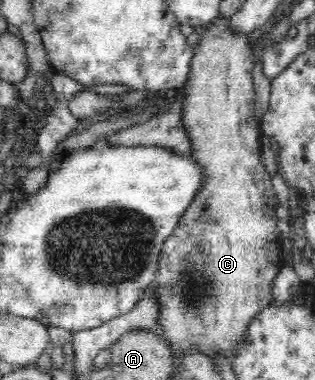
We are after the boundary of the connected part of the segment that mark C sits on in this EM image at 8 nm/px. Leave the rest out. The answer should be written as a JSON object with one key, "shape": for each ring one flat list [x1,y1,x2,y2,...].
{"shape":[[219,17,208,24,209,28,206,33,201,36,198,43,198,48,194,50,192,64,190,65,190,73,188,73,188,79,184,87,184,96,182,99,182,111,183,111,183,125,185,131,190,138,192,144,192,153,190,158,198,162,198,166,202,166,202,172,204,172,204,183,200,187,200,191,196,193,194,201,190,203,190,207,184,211,180,221,176,226,176,229,172,232,172,235,166,239,163,243,160,254,160,262,158,265,158,275,154,281,157,289,157,302,160,307,158,310,157,320,159,321,160,333,163,333,163,337,167,338,168,343,171,343,172,347,176,349,176,353,182,354,188,353,190,349,199,349,204,351,204,355,209,357,212,362,216,359,214,353,221,353,231,363,230,359,238,353,238,345,242,343,244,335,246,335,246,327,252,323,254,315,258,315,265,307,270,307,274,303,274,296,272,296,272,285,274,285,274,279,280,272,280,269,284,266,284,260,277,253,280,244,280,238,282,237,278,232,278,216,276,216,276,206,272,204,275,192,272,186,272,176,267,175,266,168,261,162,261,141,263,136,261,123,256,119,254,114,254,98,256,91,254,90,254,81,252,80,252,70,255,65,254,47,249,43,246,34,240,35,230,30,230,20]]}

